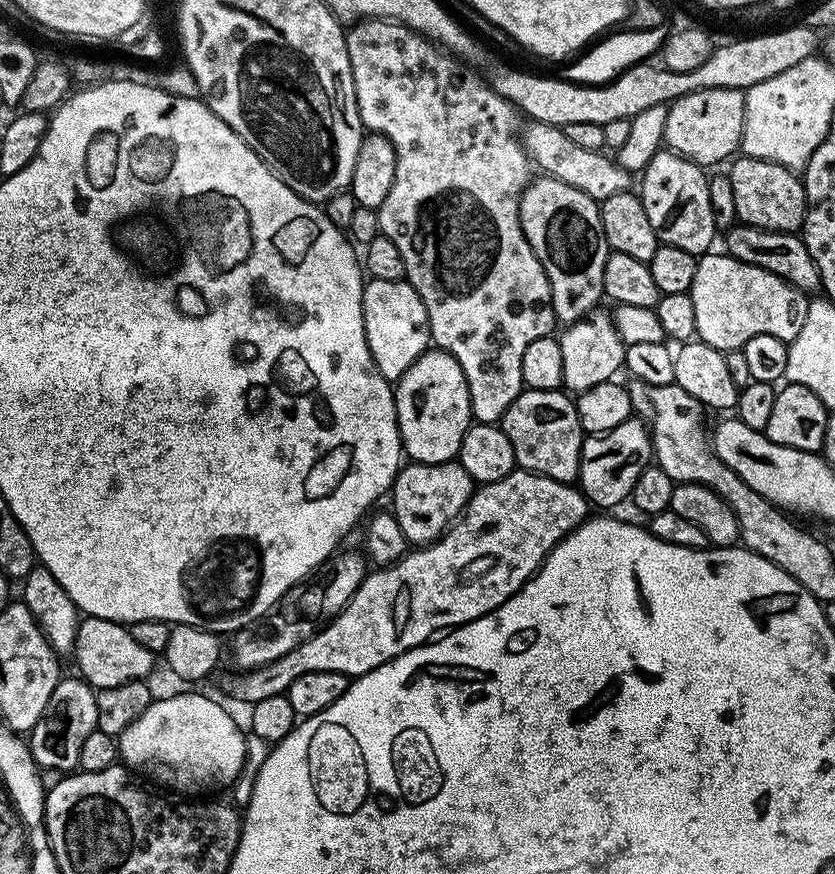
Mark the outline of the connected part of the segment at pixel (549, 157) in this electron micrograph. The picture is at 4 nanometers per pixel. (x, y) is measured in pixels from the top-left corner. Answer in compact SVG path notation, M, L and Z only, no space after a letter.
M537 120L525 123L522 128L522 143L525 152L540 167L539 171L545 176L558 178L558 182L566 182L566 186L574 186L574 190L582 190L590 199L603 202L619 192L629 191L629 172L615 159L612 160L603 151L585 150L571 138L566 138L564 129L556 128L553 124L543 124Z

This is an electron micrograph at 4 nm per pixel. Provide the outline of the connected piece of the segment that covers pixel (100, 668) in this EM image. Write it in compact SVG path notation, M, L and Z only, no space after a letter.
M84 616L78 626L74 657L80 667L79 675L93 689L122 686L131 680L144 680L152 672L157 657L146 646L134 642L131 631L114 620L103 620L97 616Z

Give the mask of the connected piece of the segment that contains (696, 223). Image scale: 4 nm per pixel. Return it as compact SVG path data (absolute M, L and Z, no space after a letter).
M671 150L656 152L644 167L639 177L638 195L660 244L678 246L678 250L697 254L707 253L711 249L708 247L718 235L718 229L710 206L709 177L704 176L704 172L701 165Z

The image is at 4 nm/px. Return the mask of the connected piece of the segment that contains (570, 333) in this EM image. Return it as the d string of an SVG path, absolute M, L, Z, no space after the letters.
M593 310L588 313L588 315L583 316L580 320L575 320L573 324L567 325L563 329L564 333L559 333L558 339L560 345L562 346L562 374L564 375L564 383L563 387L567 389L569 393L579 394L585 392L586 390L590 390L590 386L598 386L602 382L606 382L607 380L613 379L617 374L616 371L621 371L624 368L624 350L626 345L622 342L622 338L618 338L618 334L616 333L616 327L612 325L612 317L609 315L607 311L600 312L601 310Z

